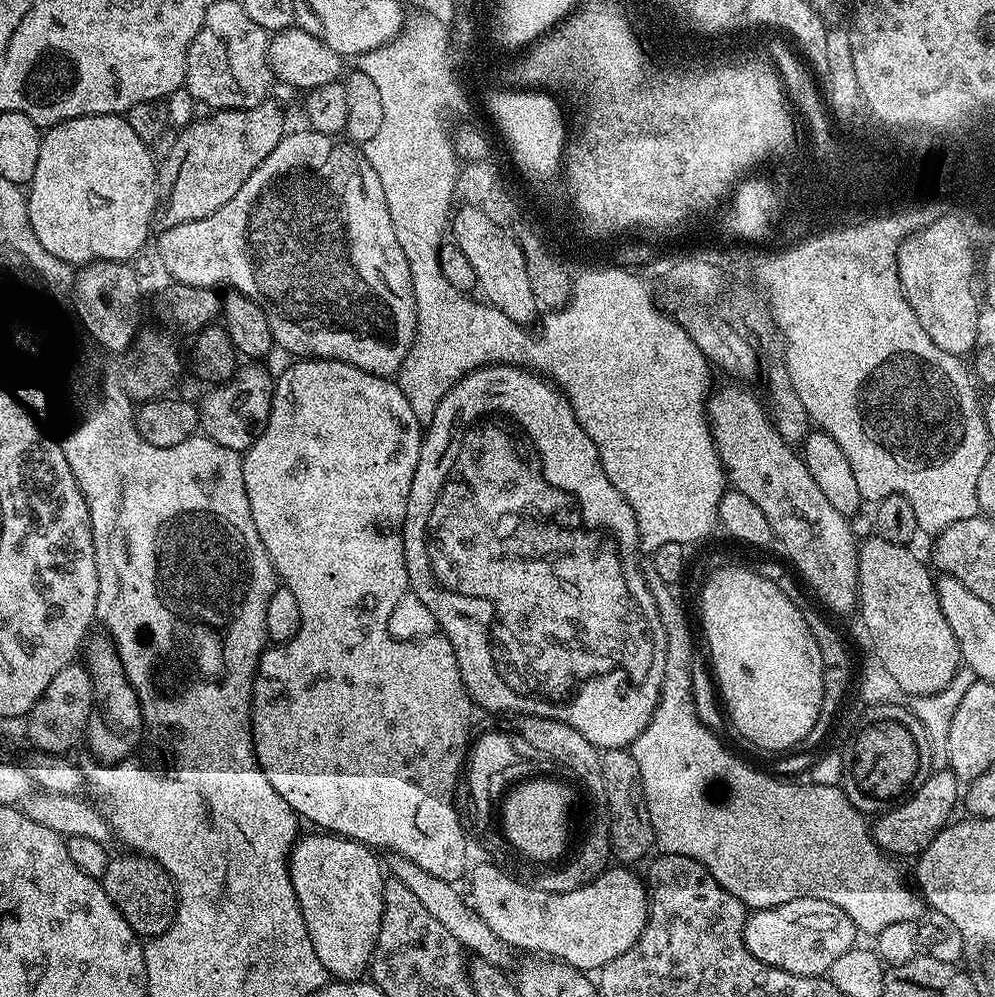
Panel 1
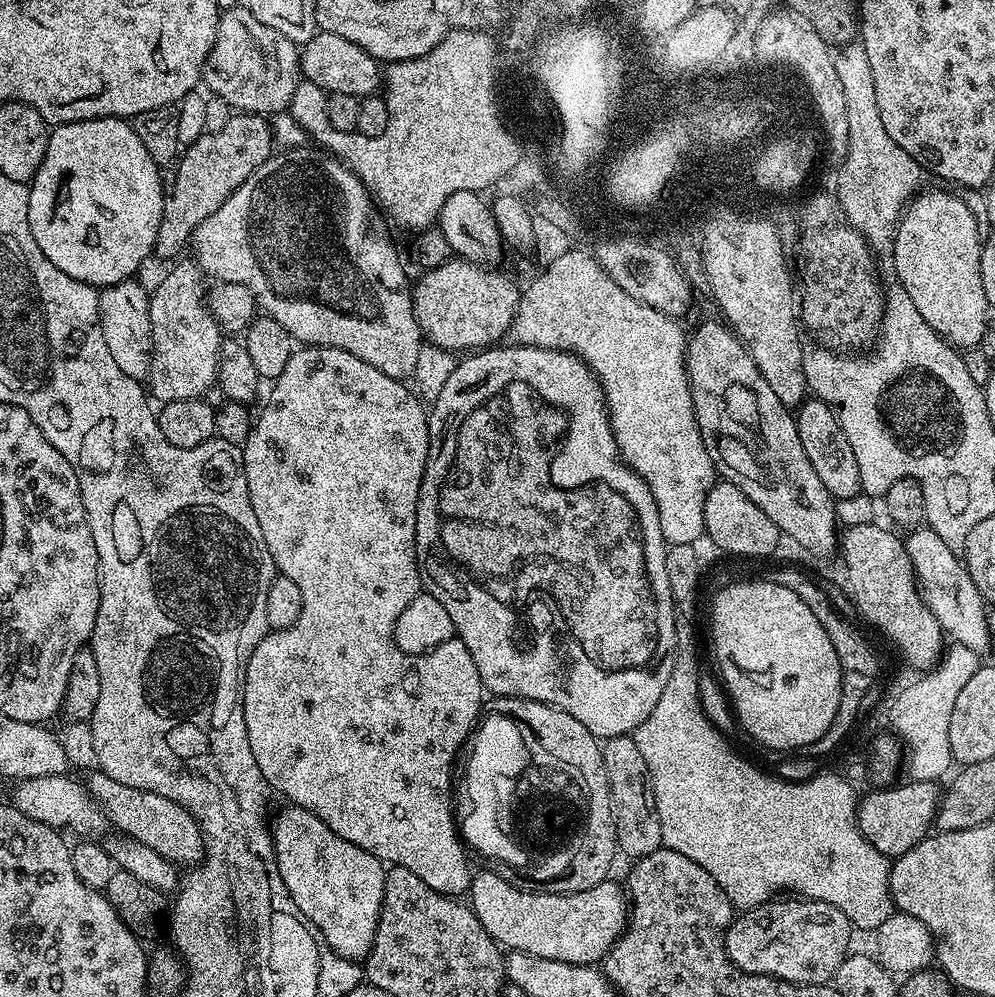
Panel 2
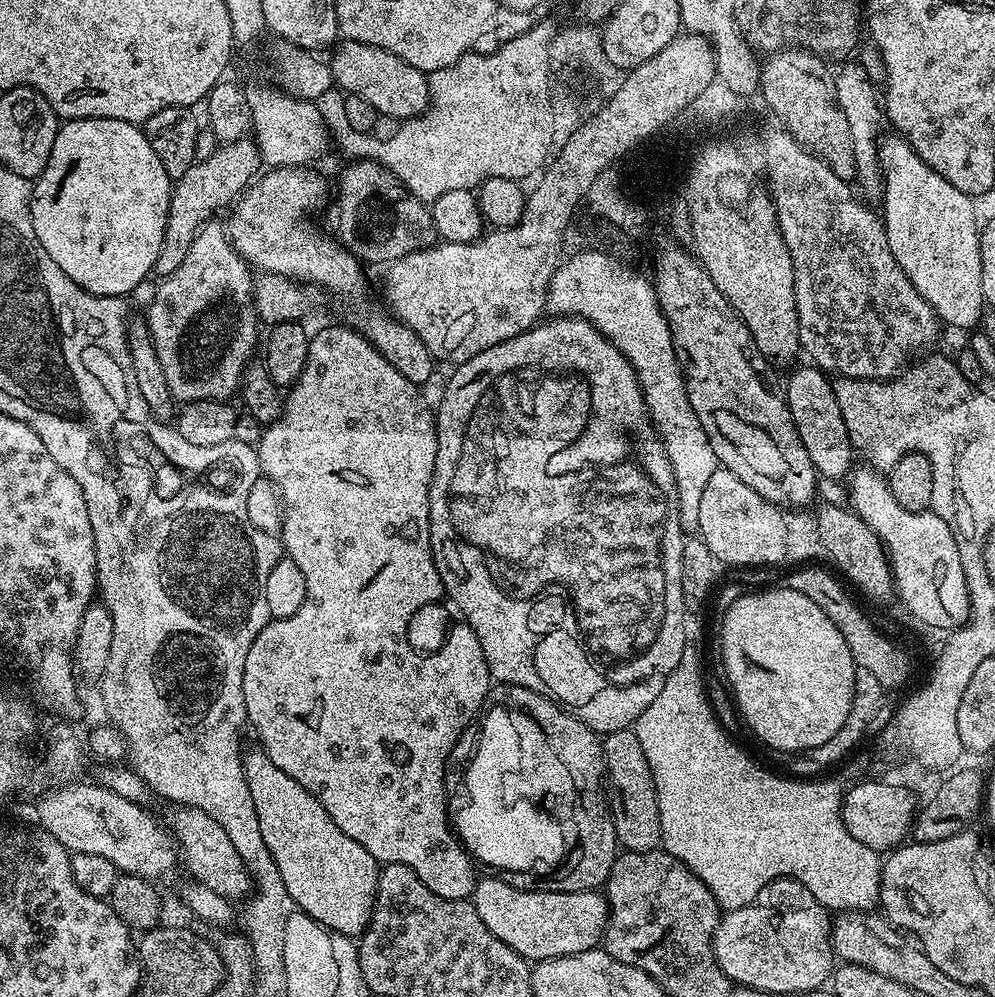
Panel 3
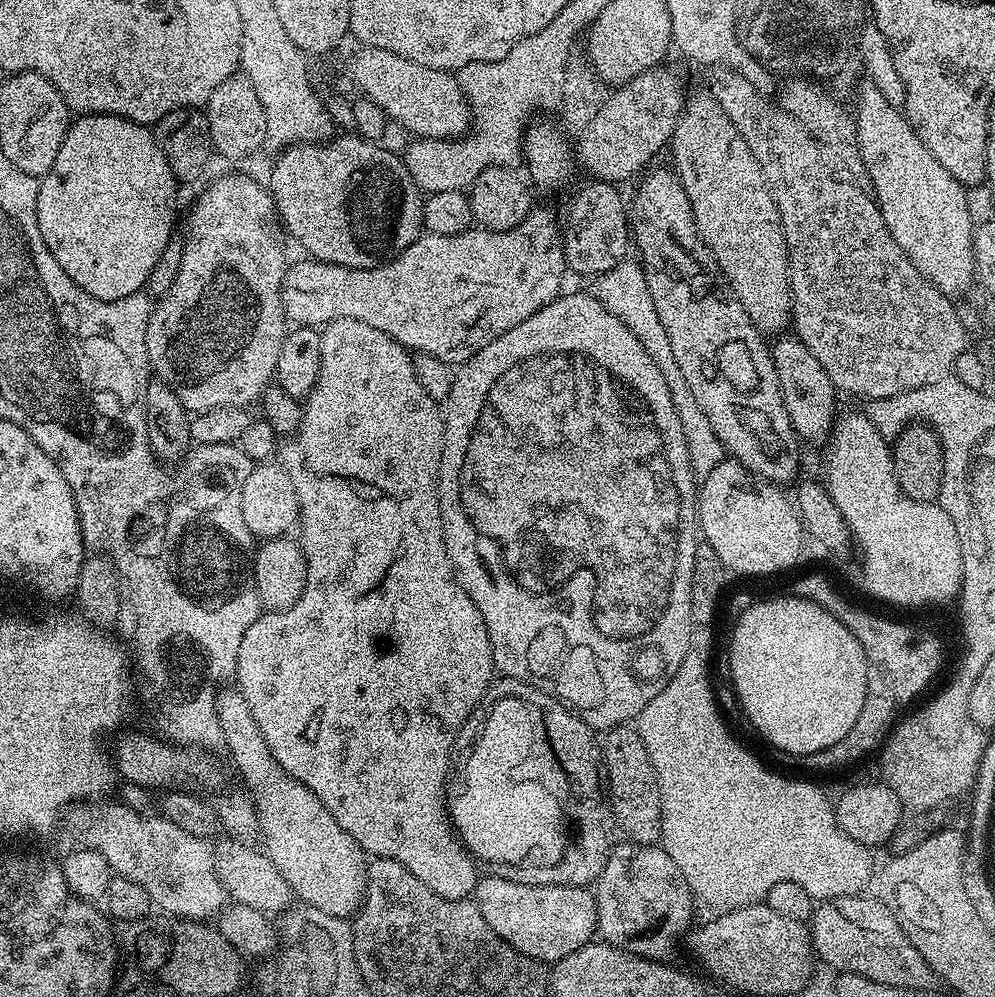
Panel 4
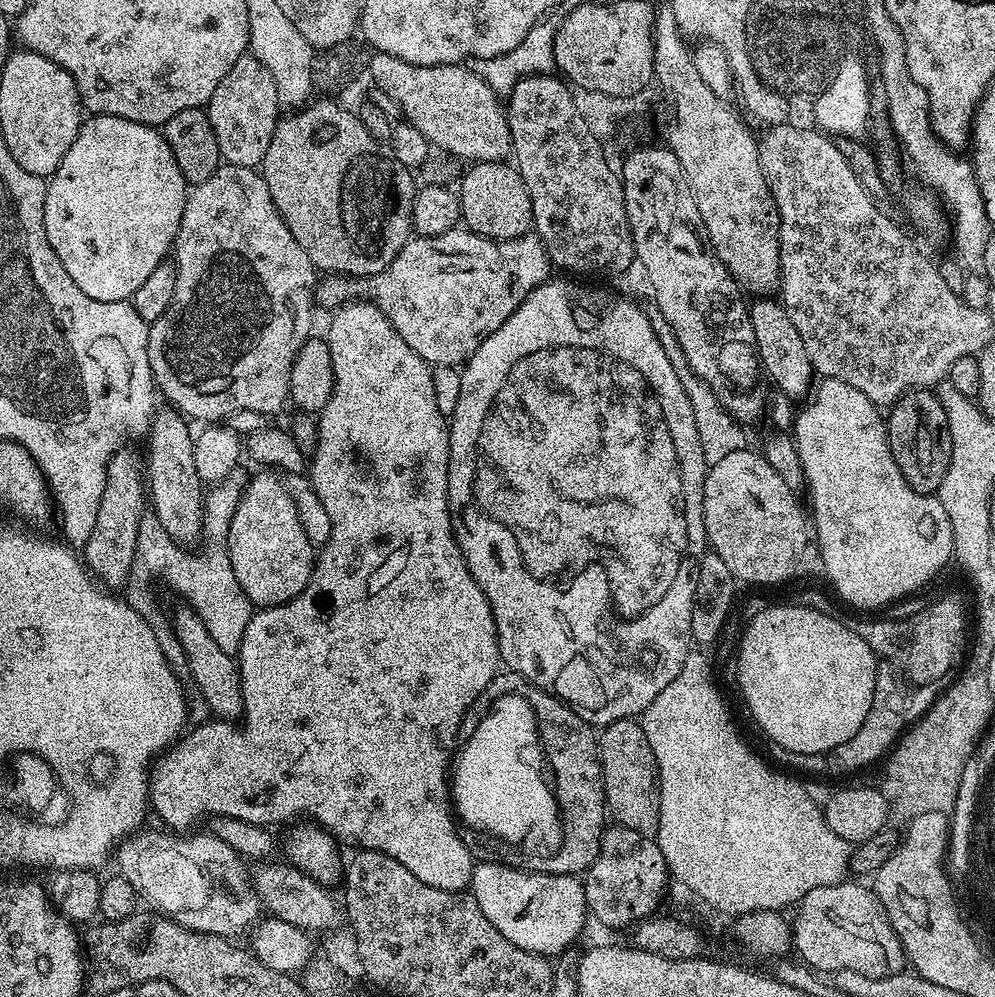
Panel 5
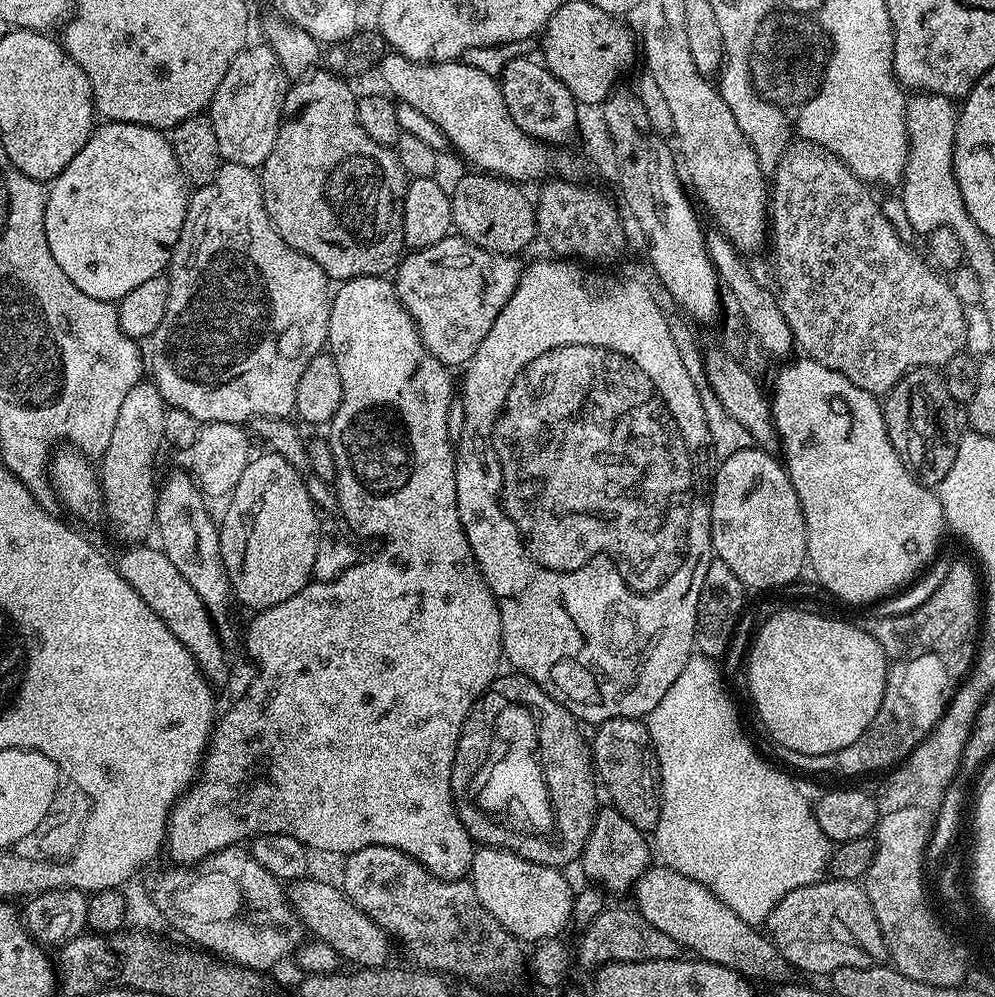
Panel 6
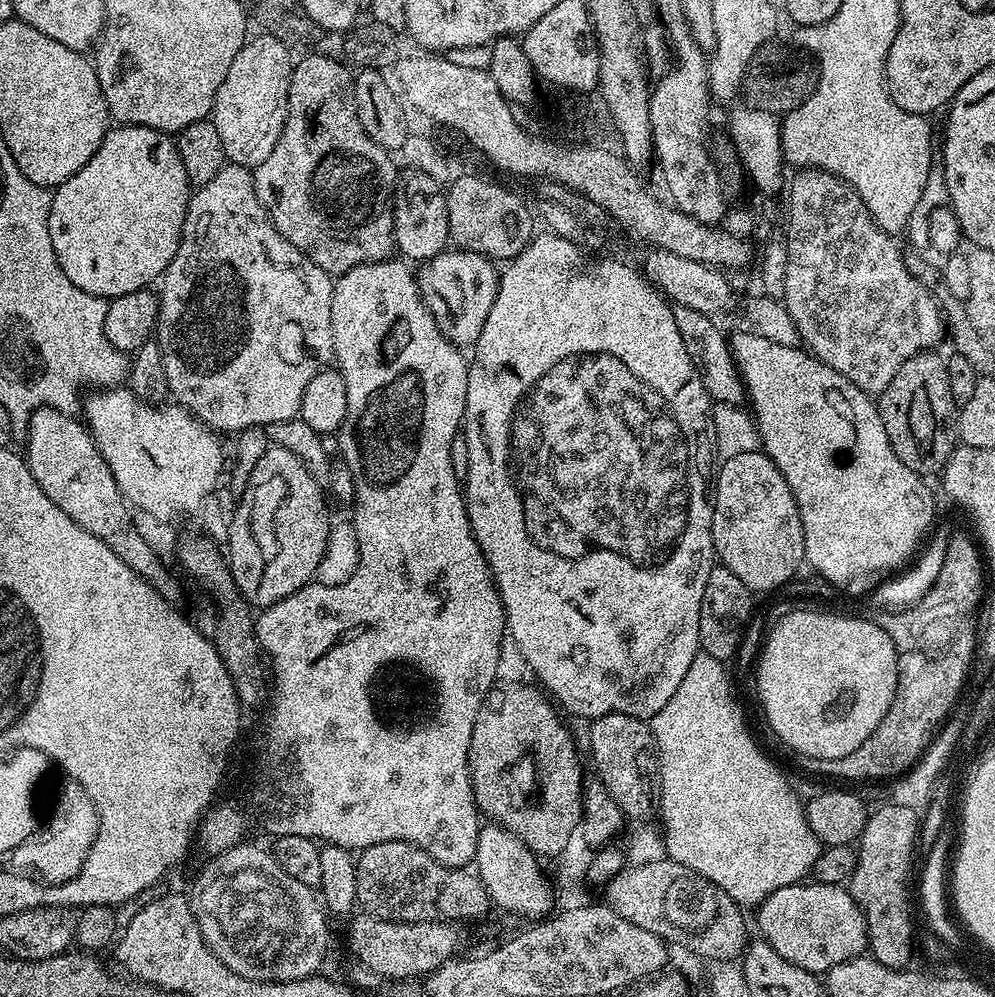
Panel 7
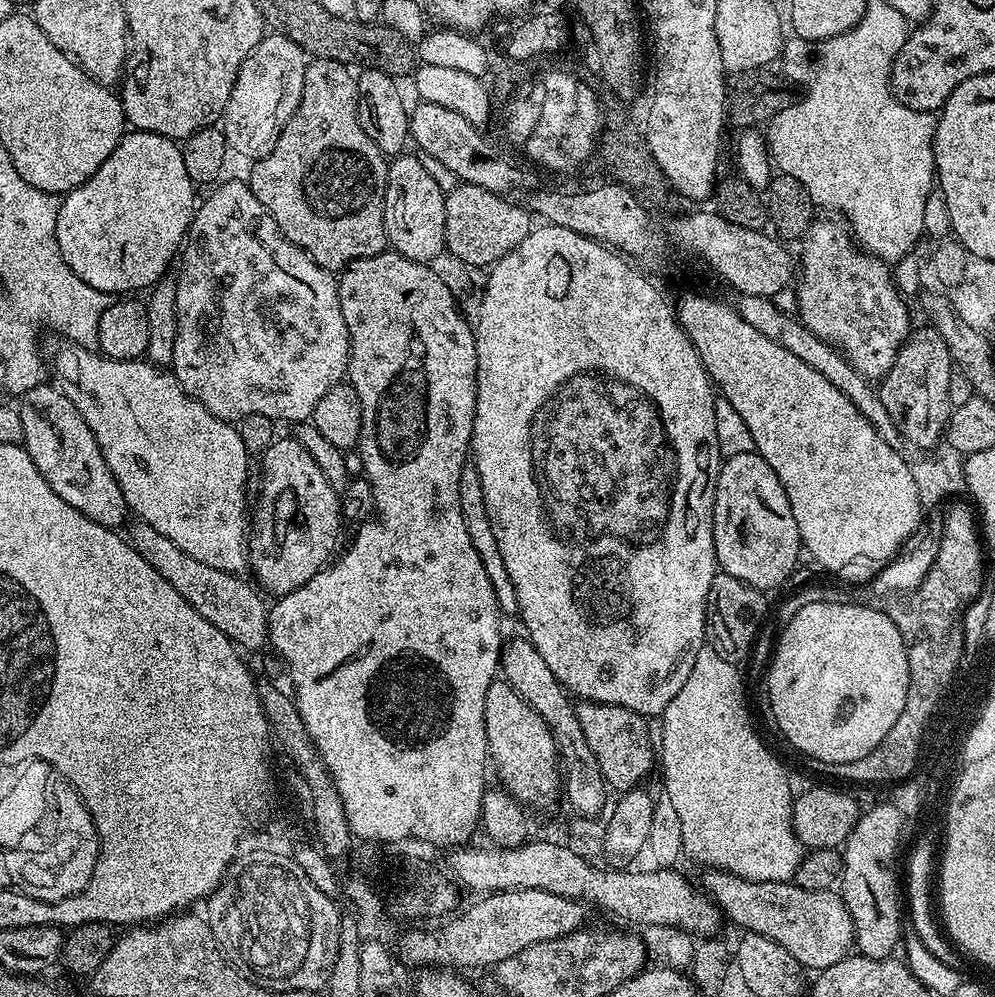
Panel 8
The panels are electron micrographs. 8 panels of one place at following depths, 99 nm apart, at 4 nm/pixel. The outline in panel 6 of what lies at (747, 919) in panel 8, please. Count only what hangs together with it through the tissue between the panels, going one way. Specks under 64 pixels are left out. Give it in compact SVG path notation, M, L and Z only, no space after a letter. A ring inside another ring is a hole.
M821 878L810 886L790 890L768 915L766 932L788 964L804 972L831 974L840 968L875 968L888 960L870 898L854 880Z

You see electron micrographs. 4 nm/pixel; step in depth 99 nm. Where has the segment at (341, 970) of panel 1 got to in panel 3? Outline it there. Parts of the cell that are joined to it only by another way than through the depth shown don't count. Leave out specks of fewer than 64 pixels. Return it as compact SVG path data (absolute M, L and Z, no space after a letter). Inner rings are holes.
M255 747L243 753L250 802L254 802L254 814L258 814L258 830L262 830L262 842L266 842L266 850L270 850L278 866L278 874L282 874L282 882L290 898L298 902L307 916L317 920L337 937L363 936L372 920L372 905L376 902L378 861L366 849L358 846L354 838L346 838L346 834L342 834L342 830L334 826L334 818L326 814L316 795L294 782L294 778L290 778L286 770L278 770L278 766L274 766L274 762L270 762L270 758L264 753L263 747Z

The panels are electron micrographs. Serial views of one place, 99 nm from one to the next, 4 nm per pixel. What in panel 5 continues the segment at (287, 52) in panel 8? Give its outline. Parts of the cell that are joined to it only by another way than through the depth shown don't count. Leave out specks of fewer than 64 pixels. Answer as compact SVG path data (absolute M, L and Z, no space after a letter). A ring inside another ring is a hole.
M246 54L238 58L238 62L234 62L230 74L226 74L222 82L218 82L218 90L214 90L214 94L208 99L206 111L210 126L214 126L214 138L218 138L220 155L227 163L247 168L263 165L266 146L270 146L270 138L274 134L282 109L278 102L278 92L274 90L274 78L270 78L270 70L266 70L266 66L262 66L256 56Z

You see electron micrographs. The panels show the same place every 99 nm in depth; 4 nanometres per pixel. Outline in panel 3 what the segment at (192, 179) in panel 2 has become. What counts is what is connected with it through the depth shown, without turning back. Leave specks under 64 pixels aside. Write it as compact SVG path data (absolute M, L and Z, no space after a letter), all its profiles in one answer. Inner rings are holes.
M255 139L224 142L219 147L217 152L210 153L205 160L204 157L197 159L192 168L186 170L184 177L175 181L172 201L168 207L166 230L162 238L162 250L158 254L158 262L154 269L157 277L163 278L174 274L174 270L182 266L196 233L215 217L212 215L219 208L227 209L253 183L254 177L261 171L260 150L256 147Z

